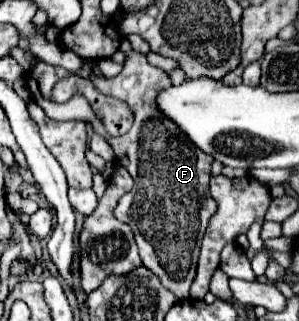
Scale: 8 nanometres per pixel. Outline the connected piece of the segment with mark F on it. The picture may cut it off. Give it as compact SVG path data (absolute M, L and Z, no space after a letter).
M122 38L122 50L126 54L126 64L124 64L122 74L114 78L104 78L94 72L92 60L84 60L84 66L76 74L88 76L100 92L114 96L130 106L134 114L134 124L132 124L132 130L128 130L126 134L118 138L108 136L102 122L98 120L98 116L92 112L90 104L82 96L80 96L80 102L64 102L64 104L56 104L48 98L50 96L48 88L52 88L52 84L56 84L60 78L70 76L70 72L64 68L38 62L32 68L32 72L28 72L32 100L46 112L46 116L54 120L88 120L88 124L92 124L92 130L104 136L104 140L112 146L116 160L136 180L134 182L136 186L128 194L124 194L118 206L114 208L114 218L130 224L130 228L134 230L142 264L152 274L156 274L162 286L168 288L178 300L188 300L188 290L196 276L200 242L202 242L208 218L216 212L214 200L206 200L206 220L200 220L214 158L200 152L200 148L196 148L176 128L176 124L172 124L166 116L160 116L160 112L156 112L156 104L152 104L152 100L156 98L156 92L170 86L168 74L152 66L144 54L134 52L126 38Z

